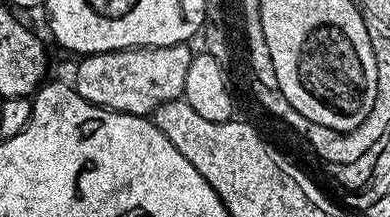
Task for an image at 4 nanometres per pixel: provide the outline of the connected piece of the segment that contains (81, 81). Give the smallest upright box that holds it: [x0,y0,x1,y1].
[71,43,195,116]

